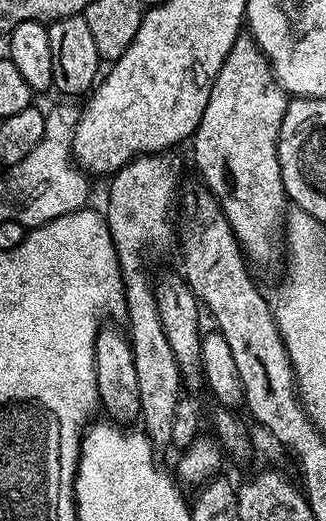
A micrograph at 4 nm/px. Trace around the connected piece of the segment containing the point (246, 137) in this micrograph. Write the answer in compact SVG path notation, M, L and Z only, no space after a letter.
M251 38L238 39L222 62L222 70L210 90L210 102L206 102L202 122L190 140L192 152L196 155L196 168L204 179L201 180L203 187L212 193L226 214L247 263L252 266L257 264L260 268L272 268L279 260L281 263L286 252L286 209L290 201L284 192L276 139L289 99L284 87L272 77L272 68L256 41Z

